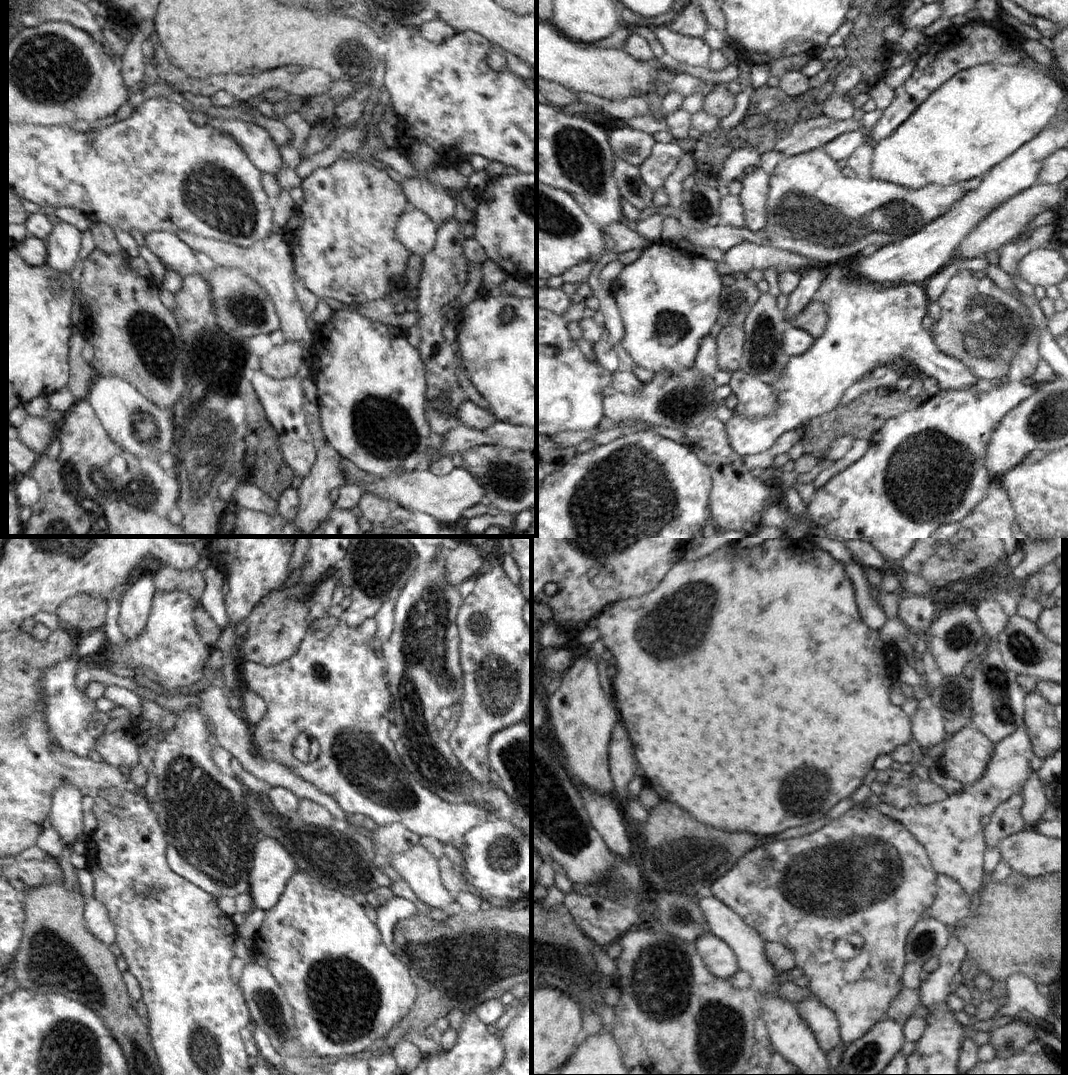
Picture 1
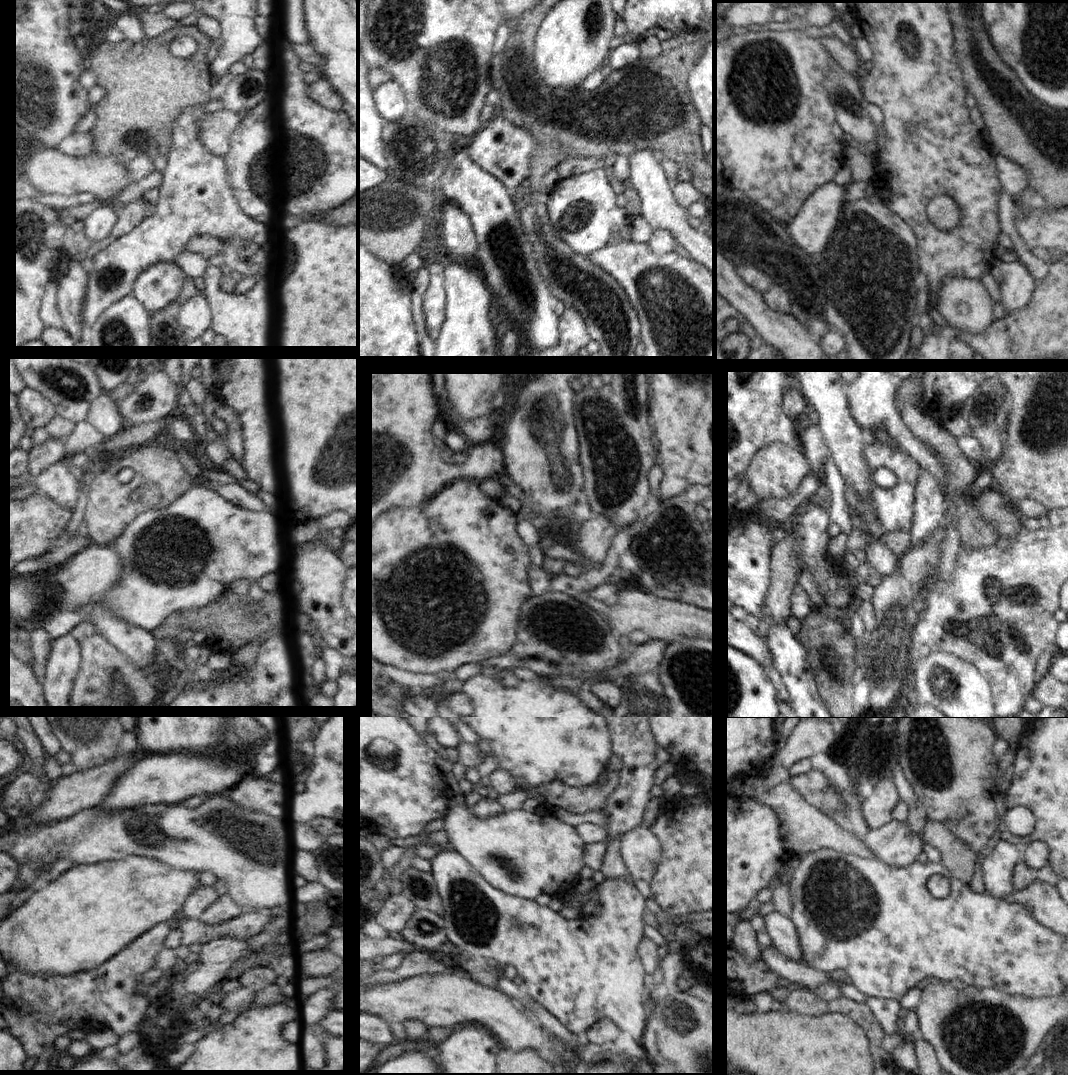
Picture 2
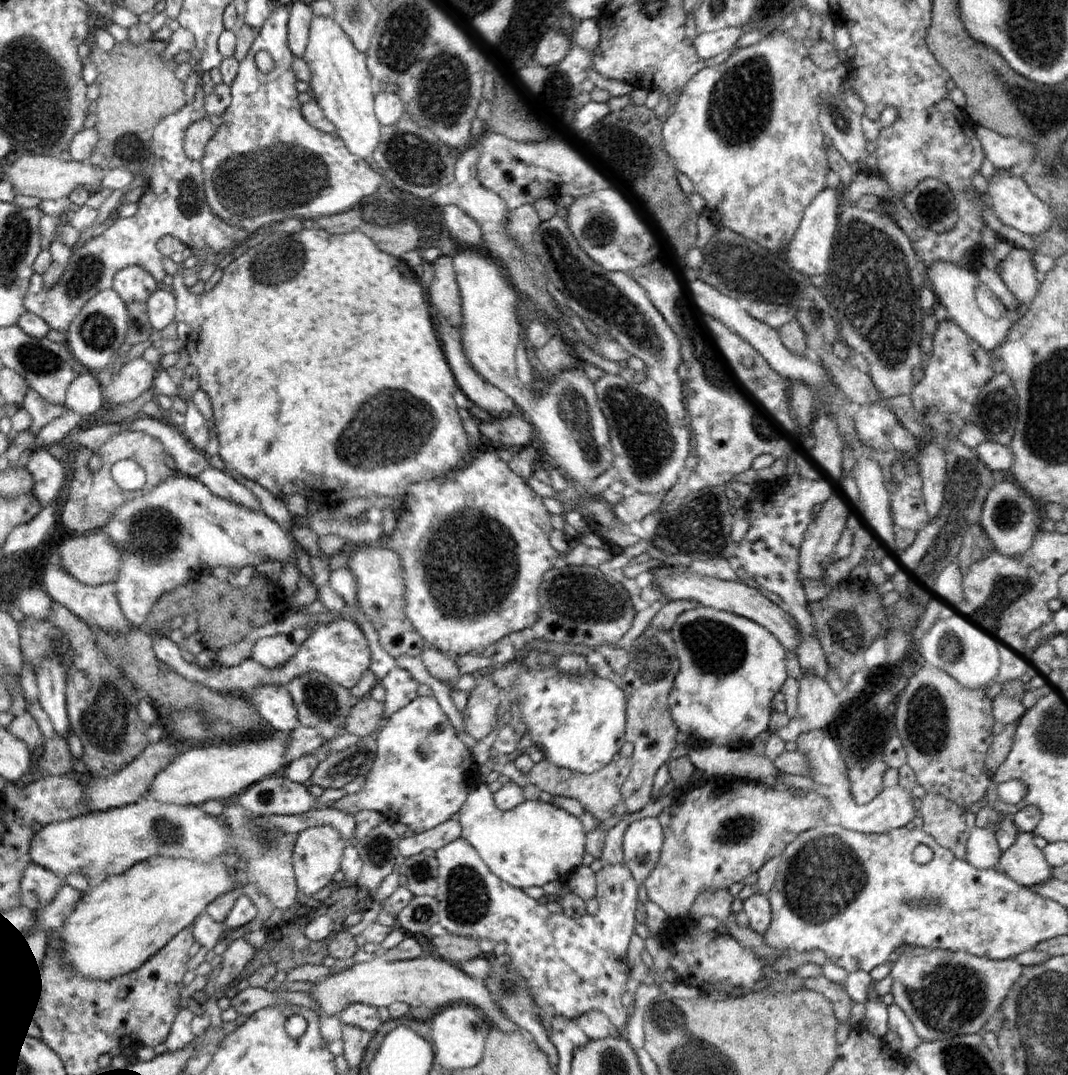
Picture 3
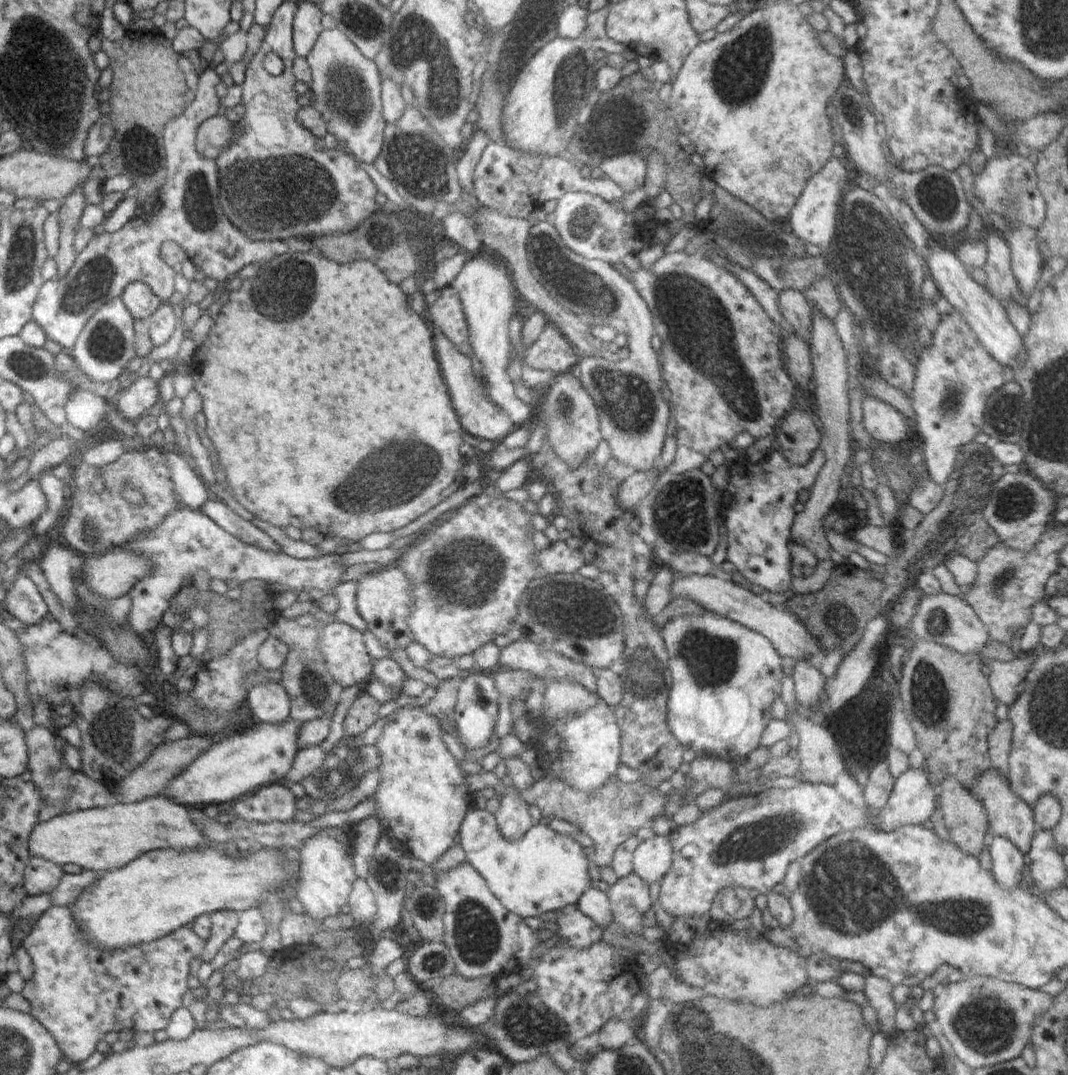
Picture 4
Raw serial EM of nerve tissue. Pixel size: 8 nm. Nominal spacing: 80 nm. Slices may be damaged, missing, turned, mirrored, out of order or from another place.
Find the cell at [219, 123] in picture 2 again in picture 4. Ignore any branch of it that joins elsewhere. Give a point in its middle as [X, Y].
[214, 136]

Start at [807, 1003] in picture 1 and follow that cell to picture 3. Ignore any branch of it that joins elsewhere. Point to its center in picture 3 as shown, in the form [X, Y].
[300, 15]

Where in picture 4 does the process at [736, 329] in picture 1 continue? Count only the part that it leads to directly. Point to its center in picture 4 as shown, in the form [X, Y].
[366, 711]

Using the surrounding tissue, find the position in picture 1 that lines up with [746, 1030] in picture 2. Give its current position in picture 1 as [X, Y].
[288, 53]

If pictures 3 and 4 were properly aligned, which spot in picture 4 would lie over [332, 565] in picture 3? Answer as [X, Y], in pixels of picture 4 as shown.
[327, 582]

